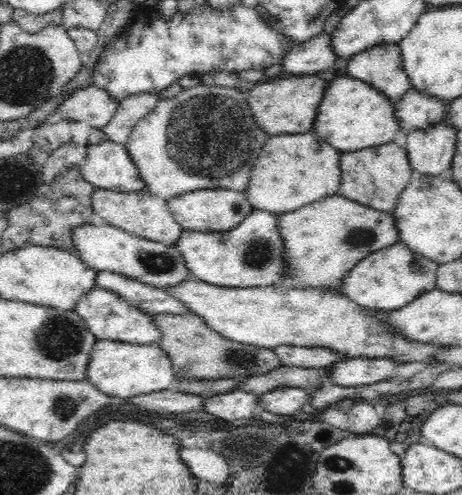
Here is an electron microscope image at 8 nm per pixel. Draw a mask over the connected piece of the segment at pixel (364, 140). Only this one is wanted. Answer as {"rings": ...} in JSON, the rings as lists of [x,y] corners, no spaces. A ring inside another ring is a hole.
{"rings":[[[349,75],[341,76],[332,80],[325,88],[320,106],[317,108],[317,115],[312,127],[313,133],[321,140],[330,143],[339,152],[349,152],[375,147],[384,143],[401,140],[400,125],[395,117],[394,101],[373,89],[368,83],[355,79]]]}

